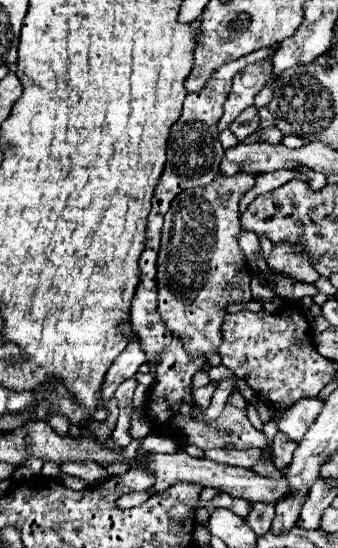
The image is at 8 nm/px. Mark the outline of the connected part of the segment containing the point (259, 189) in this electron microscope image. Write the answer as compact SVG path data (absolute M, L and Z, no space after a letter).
M276 170L276 172L262 172L262 174L258 174L258 176L256 176L256 186L254 186L250 192L246 192L246 194L242 196L242 200L240 200L240 212L244 214L246 208L248 208L248 204L250 204L258 194L268 192L268 190L274 190L274 188L286 184L288 180L296 180L296 178L300 178L300 180L309 183L308 177L300 174L300 172L294 172L294 170Z

